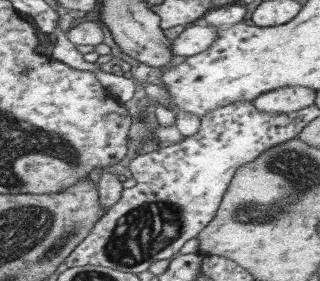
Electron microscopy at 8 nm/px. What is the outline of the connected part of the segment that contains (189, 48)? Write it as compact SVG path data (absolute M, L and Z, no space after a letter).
M200 19L196 23L187 25L186 28L175 39L171 40L171 54L189 57L209 47L217 39L219 28L206 25Z

